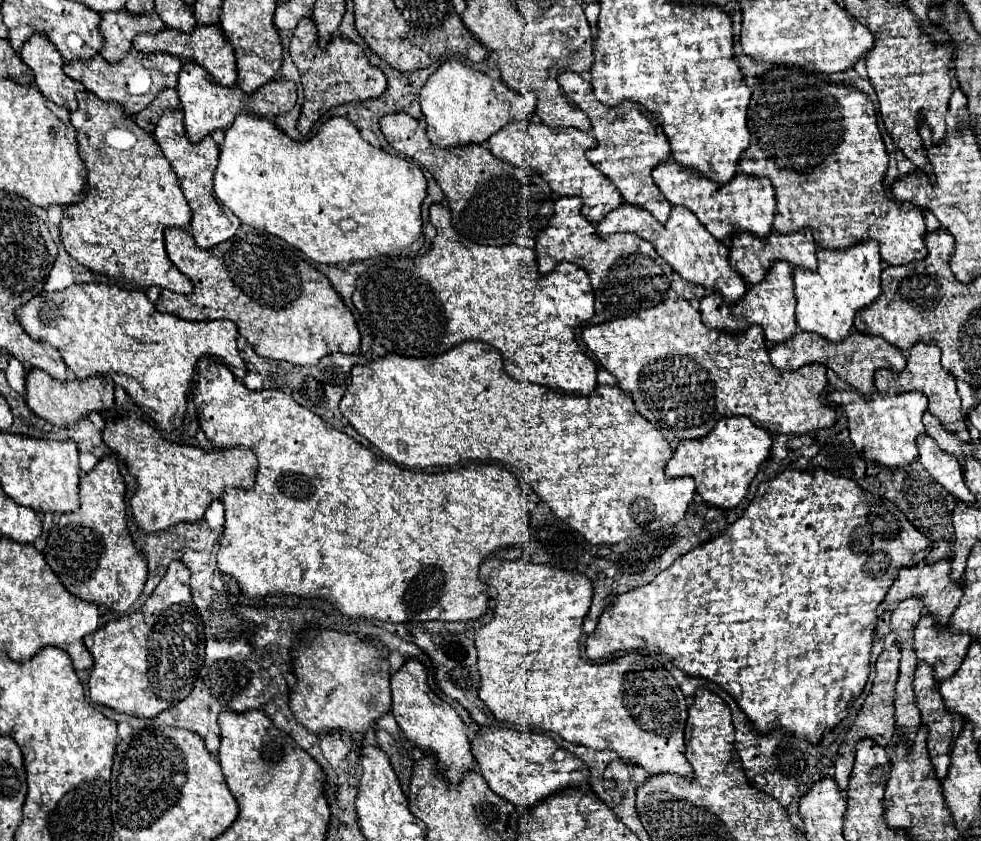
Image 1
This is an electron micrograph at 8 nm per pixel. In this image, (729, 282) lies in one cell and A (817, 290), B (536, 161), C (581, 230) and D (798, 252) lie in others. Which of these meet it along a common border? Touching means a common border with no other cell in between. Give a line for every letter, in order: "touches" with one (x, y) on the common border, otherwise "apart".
A: apart
B: touches (608, 213)
C: touches (643, 239)
D: touches (733, 268)

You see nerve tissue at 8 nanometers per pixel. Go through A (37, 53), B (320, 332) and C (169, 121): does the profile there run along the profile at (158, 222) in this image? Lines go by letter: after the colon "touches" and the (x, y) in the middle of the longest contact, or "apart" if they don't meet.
A: touches (76, 100)
B: touches (171, 260)
C: touches (175, 175)

